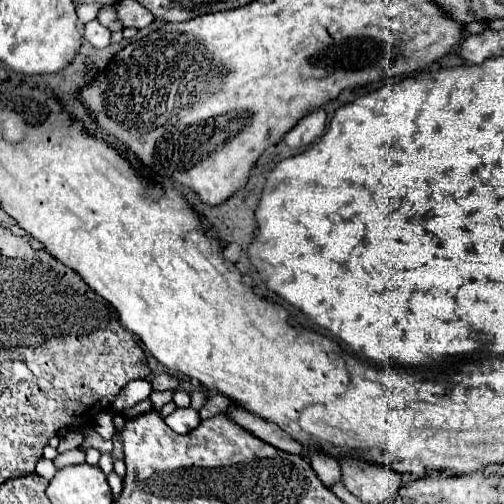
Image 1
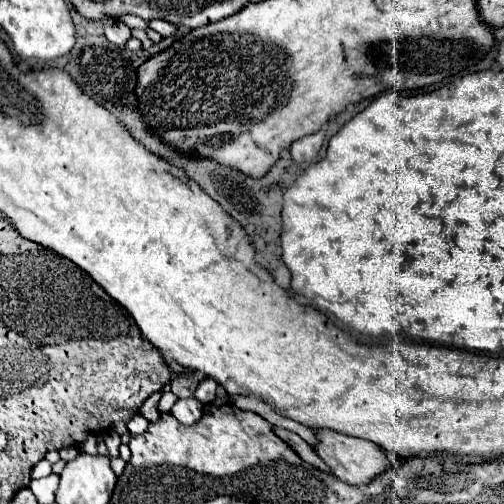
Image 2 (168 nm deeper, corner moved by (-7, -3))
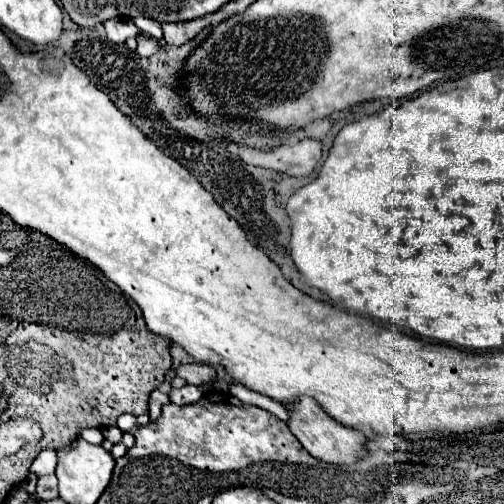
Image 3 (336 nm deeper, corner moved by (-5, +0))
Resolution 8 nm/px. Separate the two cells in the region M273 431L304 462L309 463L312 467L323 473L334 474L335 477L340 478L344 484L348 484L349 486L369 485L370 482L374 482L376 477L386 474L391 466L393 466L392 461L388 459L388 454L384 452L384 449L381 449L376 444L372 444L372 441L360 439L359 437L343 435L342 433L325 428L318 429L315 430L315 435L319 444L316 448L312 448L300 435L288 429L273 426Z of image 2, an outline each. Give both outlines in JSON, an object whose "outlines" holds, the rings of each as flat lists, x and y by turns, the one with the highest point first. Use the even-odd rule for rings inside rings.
{"outlines":[[[273,426,273,431,276,436,280,437,284,443,288,444,304,462,309,463,312,467,323,473,331,474,331,469,328,468,328,465,325,464,324,460,314,452,314,448,306,443,300,435,277,426]],[[330,429,315,430,315,435,319,444,314,448,317,453,331,469,331,474,341,479,344,484,349,486,366,486,374,482,376,477,386,474,393,466,392,461,388,459,387,452,372,444,372,441,343,435]]]}

